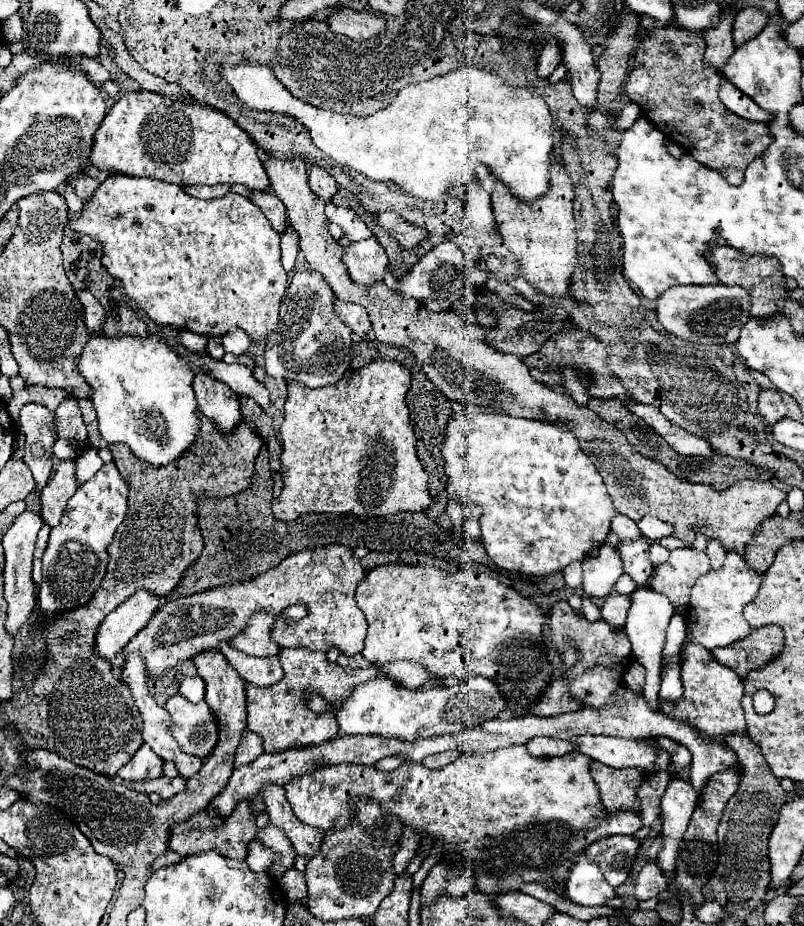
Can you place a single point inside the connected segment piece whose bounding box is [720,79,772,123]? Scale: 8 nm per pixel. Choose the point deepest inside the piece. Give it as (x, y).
(738, 102)

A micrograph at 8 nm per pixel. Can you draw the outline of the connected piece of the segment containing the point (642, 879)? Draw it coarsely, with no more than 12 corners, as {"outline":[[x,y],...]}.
{"outline":[[648,861],[634,897],[652,899],[668,887],[668,877],[656,861]]}

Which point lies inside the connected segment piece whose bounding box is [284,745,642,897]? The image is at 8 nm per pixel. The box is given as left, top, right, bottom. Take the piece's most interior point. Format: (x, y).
(510, 818)

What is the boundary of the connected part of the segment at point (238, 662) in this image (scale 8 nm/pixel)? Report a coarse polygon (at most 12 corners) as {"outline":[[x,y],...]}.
{"outline":[[222,647],[220,653],[256,687],[270,687],[284,677],[276,657],[250,657]]}

